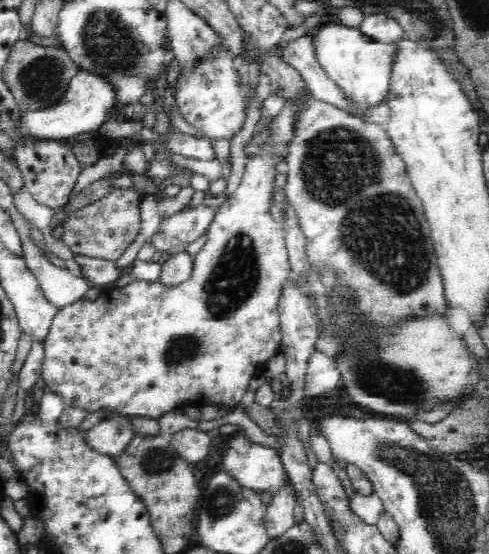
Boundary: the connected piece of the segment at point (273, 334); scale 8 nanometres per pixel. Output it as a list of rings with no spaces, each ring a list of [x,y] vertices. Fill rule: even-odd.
[[[286,101],[284,108],[278,116],[275,116],[269,136],[272,137],[272,144],[265,146],[265,149],[253,159],[245,160],[245,171],[241,176],[240,184],[233,192],[232,198],[224,201],[214,212],[214,218],[207,227],[207,241],[204,243],[200,252],[196,254],[193,260],[193,273],[188,280],[181,282],[178,286],[165,286],[158,280],[154,282],[131,280],[130,284],[122,288],[111,288],[108,308],[102,314],[102,298],[92,302],[78,299],[76,302],[59,309],[54,316],[52,324],[46,334],[43,342],[43,362],[41,365],[41,378],[45,383],[45,390],[50,393],[56,393],[61,397],[63,404],[68,408],[82,408],[87,414],[96,414],[98,412],[121,413],[126,416],[140,416],[151,418],[158,421],[160,417],[168,412],[182,410],[183,407],[196,407],[201,409],[204,406],[224,406],[232,408],[241,403],[242,396],[249,390],[250,380],[259,377],[265,373],[266,364],[270,358],[276,357],[280,351],[282,343],[282,331],[280,328],[280,319],[278,312],[278,302],[280,290],[283,290],[284,280],[290,275],[290,265],[283,237],[283,225],[280,224],[276,213],[270,206],[272,190],[274,190],[274,178],[276,170],[272,169],[272,164],[276,164],[278,158],[285,158],[289,149],[292,134],[294,134],[294,120],[296,120],[296,104],[292,101]]]

